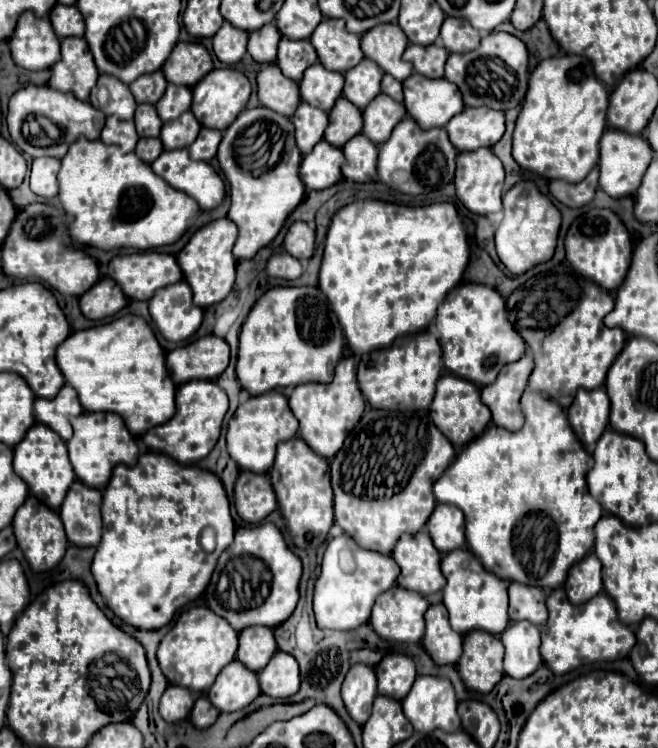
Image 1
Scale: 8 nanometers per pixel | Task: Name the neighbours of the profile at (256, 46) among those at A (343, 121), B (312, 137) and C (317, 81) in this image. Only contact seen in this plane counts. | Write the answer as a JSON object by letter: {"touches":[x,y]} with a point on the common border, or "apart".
{"A":"apart","B":"apart","C":"apart"}

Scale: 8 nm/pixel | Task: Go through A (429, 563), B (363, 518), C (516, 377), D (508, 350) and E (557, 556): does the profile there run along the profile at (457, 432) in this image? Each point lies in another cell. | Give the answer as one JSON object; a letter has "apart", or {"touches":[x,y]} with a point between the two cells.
{"A":"apart","B":{"touches":[440,430]},"C":{"touches":[485,404]},"D":{"touches":[463,378]},"E":{"touches":[475,437]}}

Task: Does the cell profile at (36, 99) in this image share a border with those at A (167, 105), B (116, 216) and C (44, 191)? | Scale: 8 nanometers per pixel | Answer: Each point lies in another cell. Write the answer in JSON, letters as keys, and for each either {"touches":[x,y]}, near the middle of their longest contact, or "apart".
{"A":"apart","B":{"touches":[76,140]},"C":{"touches":[47,155]}}

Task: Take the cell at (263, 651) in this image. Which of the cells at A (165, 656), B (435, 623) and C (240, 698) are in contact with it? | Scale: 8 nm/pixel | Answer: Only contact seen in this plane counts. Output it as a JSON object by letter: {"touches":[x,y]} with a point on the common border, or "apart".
{"A":{"touches":[237,645]},"B":"apart","C":{"touches":[245,665]}}

